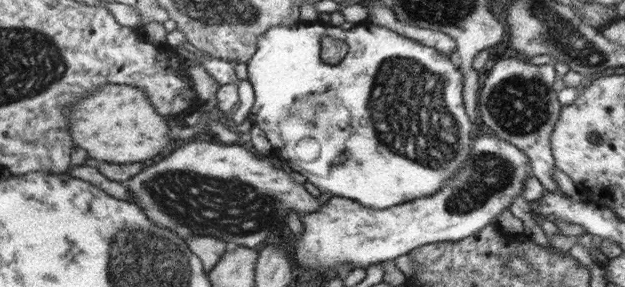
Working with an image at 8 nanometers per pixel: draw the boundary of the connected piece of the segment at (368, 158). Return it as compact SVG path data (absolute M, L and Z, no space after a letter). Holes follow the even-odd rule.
M363 22L362 24L355 24L350 29L341 29L340 27L333 27L330 24L325 24L324 26L299 26L298 23L293 25L279 25L272 26L267 29L265 33L258 37L257 48L250 60L246 62L246 80L253 87L254 101L252 107L249 110L249 118L251 119L251 124L257 126L263 130L264 135L270 141L273 146L273 151L278 150L280 154L283 154L283 141L279 139L279 129L277 124L291 112L293 108L293 102L297 98L307 102L307 100L313 100L315 104L315 118L319 120L319 114L323 118L323 112L321 106L325 102L325 96L329 98L335 98L335 102L339 102L339 106L343 110L347 110L347 116L349 120L345 124L327 124L325 122L325 146L329 150L333 150L333 154L329 152L327 158L325 158L325 176L313 176L313 174L307 174L307 172L301 172L299 166L293 161L288 161L291 169L296 171L298 174L303 174L307 176L309 180L307 182L311 183L313 186L317 186L325 196L325 192L333 194L333 196L343 196L343 198L349 198L349 200L359 200L359 204L367 206L367 208L374 209L389 209L390 206L401 205L407 201L413 201L414 198L428 197L430 194L437 193L439 189L445 186L446 182L454 177L454 174L459 169L462 169L469 158L469 134L471 134L471 122L469 118L465 116L465 110L463 110L463 102L461 102L461 74L459 70L455 70L451 66L451 62L447 60L447 56L441 51L437 51L434 47L429 47L426 44L415 42L414 39L405 38L401 34L397 34L395 31L391 30L390 27L379 26L378 23ZM321 36L331 36L331 38L337 38L341 42L347 44L347 52L345 56L338 62L338 64L329 65L321 64L321 58L319 58L319 42L321 42ZM389 132L401 132L397 134L395 138L389 140Z

